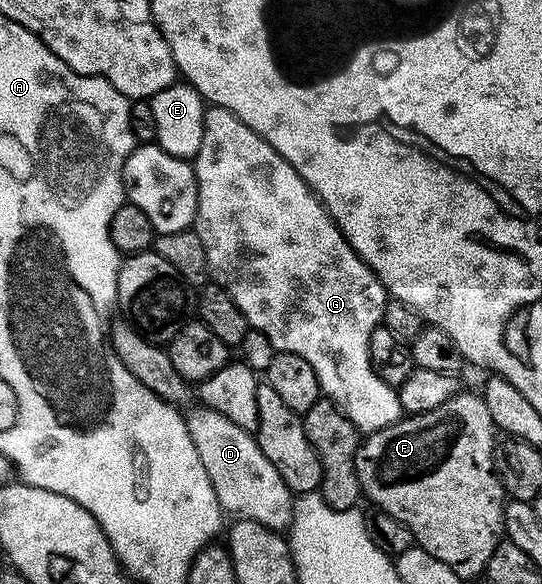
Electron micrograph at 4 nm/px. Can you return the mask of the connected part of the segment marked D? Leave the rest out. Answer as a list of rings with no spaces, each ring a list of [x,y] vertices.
[[[198,408],[187,418],[187,431],[193,440],[193,448],[197,448],[197,456],[201,464],[205,464],[205,472],[209,476],[209,484],[213,484],[215,500],[220,511],[228,510],[236,519],[248,518],[259,524],[265,524],[270,530],[286,531],[293,522],[293,495],[281,480],[281,472],[269,464],[265,452],[261,452],[259,441],[252,431],[233,424],[233,420],[225,420],[221,412],[213,412],[206,408]]]

